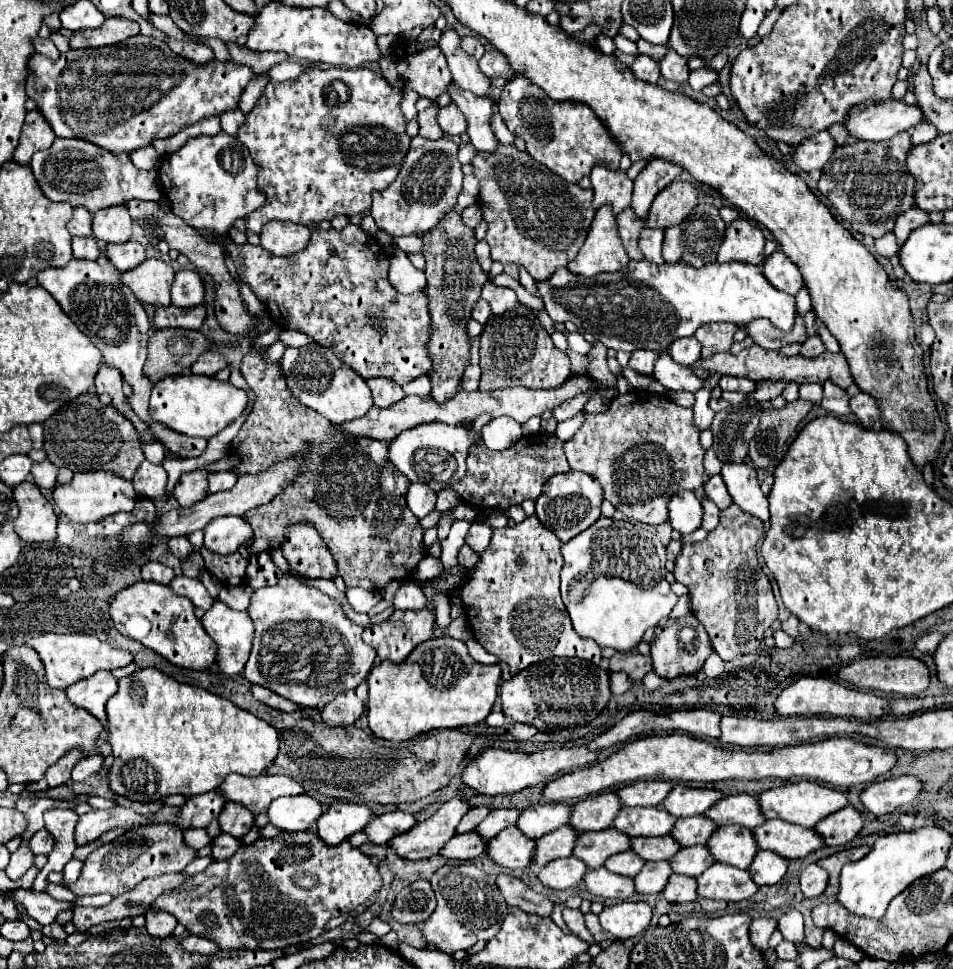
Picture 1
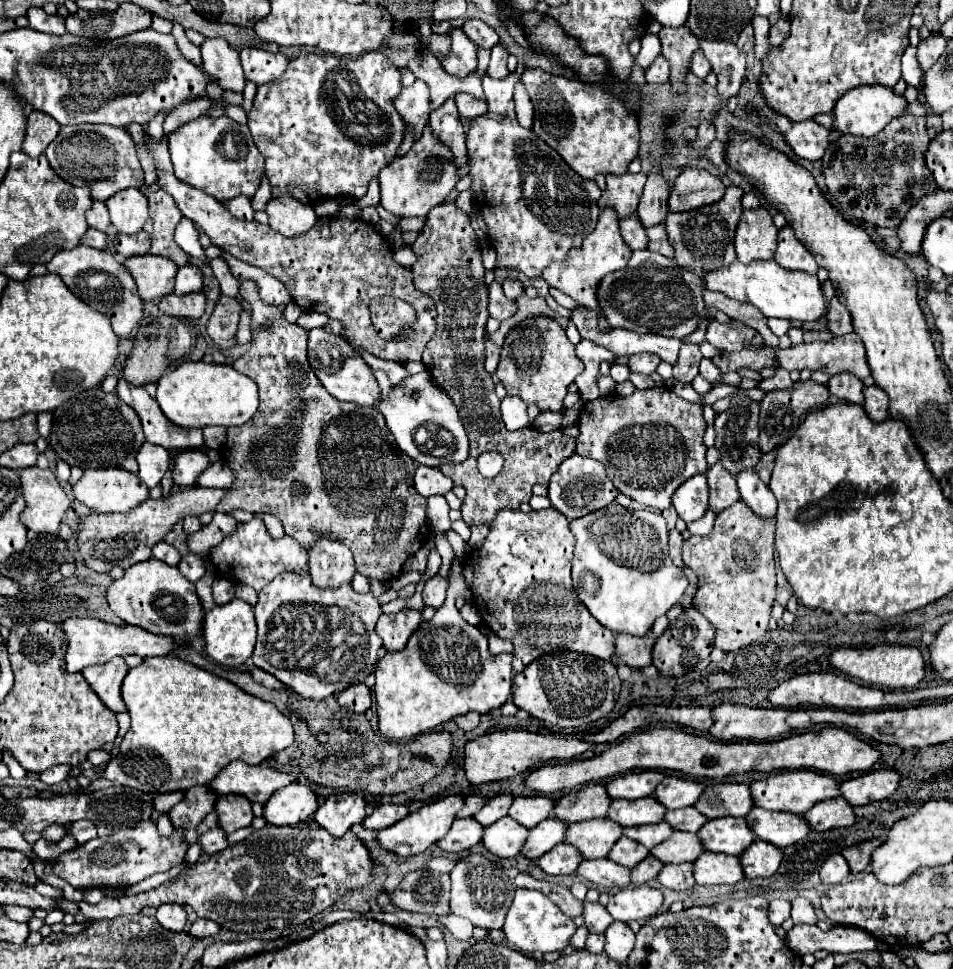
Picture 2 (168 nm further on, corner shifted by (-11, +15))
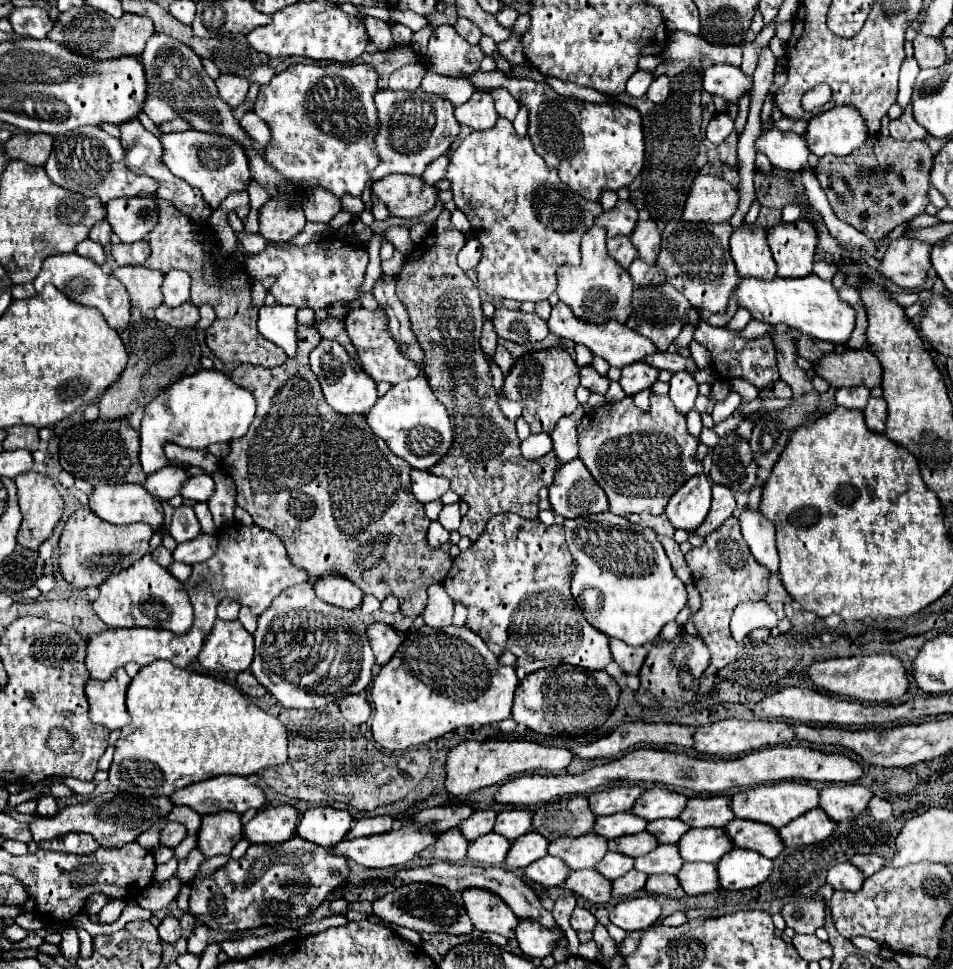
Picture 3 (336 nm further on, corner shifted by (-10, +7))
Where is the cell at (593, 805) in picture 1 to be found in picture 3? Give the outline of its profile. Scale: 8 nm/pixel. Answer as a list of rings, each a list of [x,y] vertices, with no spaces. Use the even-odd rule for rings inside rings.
[[[585,796],[559,798],[535,810],[533,830],[543,834],[547,840],[559,836],[583,836],[593,830],[595,818],[597,816],[591,812]]]

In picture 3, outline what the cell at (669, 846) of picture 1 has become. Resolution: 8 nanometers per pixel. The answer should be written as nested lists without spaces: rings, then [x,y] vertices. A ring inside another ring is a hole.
[[[639,832],[639,834],[631,834],[631,836],[621,836],[621,838],[615,838],[615,840],[609,842],[609,850],[621,852],[621,854],[631,856],[631,858],[645,856],[657,846],[659,846],[659,842],[651,832]]]

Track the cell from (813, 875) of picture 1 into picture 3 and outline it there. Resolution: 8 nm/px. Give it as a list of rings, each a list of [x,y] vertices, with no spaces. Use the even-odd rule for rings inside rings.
[[[843,862],[843,864],[837,864],[833,866],[829,872],[827,872],[827,884],[833,888],[833,890],[851,890],[851,892],[857,892],[863,884],[865,876],[849,862]]]

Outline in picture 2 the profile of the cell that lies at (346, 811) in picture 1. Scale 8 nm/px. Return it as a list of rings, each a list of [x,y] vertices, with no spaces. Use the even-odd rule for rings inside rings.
[[[356,792],[332,794],[314,812],[314,820],[332,836],[344,836],[344,832],[350,826],[360,824],[364,816],[366,816],[366,800],[362,794]]]

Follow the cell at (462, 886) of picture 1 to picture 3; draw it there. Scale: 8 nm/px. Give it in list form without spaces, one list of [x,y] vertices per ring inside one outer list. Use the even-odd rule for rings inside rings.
[[[465,888],[461,896],[463,896],[463,906],[477,930],[497,932],[505,938],[515,936],[517,918],[497,894],[485,888]]]

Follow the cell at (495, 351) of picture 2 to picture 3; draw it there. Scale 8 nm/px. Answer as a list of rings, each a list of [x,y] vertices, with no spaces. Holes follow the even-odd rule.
[[[487,320],[487,324],[483,326],[483,336],[481,336],[481,350],[483,350],[483,354],[485,354],[485,356],[489,356],[489,358],[493,358],[493,356],[495,356],[495,346],[497,346],[495,342],[497,342],[495,330],[493,330],[491,322]]]

